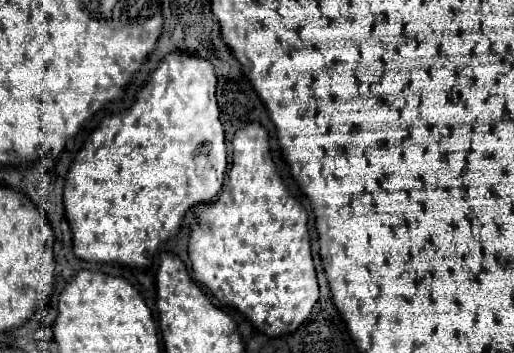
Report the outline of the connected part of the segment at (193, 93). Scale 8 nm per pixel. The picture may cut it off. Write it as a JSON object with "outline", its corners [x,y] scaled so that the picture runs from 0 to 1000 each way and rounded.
{"outline":[[[340,142],[309,176],[247,312],[204,329],[173,380],[126,499],[123,538],[126,612],[138,635],[142,708],[154,731],[284,759],[309,691],[344,663],[364,589],[407,572],[426,544],[442,476],[442,419],[418,249],[422,215],[407,170]]]}

